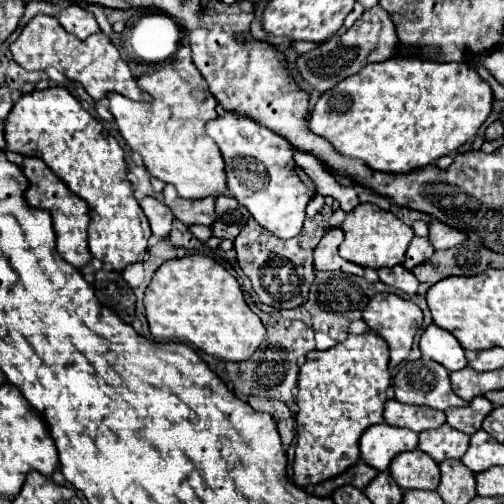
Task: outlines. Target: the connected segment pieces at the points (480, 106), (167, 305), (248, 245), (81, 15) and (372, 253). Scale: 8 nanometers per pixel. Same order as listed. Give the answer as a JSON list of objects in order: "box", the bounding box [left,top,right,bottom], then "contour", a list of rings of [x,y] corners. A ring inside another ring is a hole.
[{"box":[310,56,494,174],"contour":[[[394,56],[386,62],[366,64],[358,74],[322,92],[310,116],[310,130],[326,138],[342,156],[360,158],[376,172],[406,174],[432,164],[440,156],[454,154],[462,144],[470,142],[490,116],[492,102],[494,96],[488,82],[468,64]]]},{"box":[144,254,266,360],"contour":[[[204,254],[164,262],[154,272],[150,286],[146,288],[144,306],[150,332],[156,340],[190,342],[202,352],[222,360],[248,360],[248,356],[252,356],[266,338],[266,328],[244,302],[244,294],[236,278]]]},{"box":[234,214,324,310],"contour":[[[316,214],[314,218],[306,218],[302,232],[290,240],[280,240],[272,236],[272,232],[260,228],[260,224],[256,224],[256,220],[252,218],[244,224],[240,236],[234,240],[234,250],[242,272],[252,280],[254,292],[264,304],[278,310],[296,308],[308,298],[308,290],[314,282],[312,252],[320,242],[320,236],[324,236],[322,214]]]},{"box":[58,4,100,40],"contour":[[[70,4],[68,8],[60,10],[58,22],[64,26],[66,32],[78,36],[80,40],[86,40],[90,34],[100,32],[100,26],[98,26],[94,14],[82,10],[82,8],[76,6],[76,4]]]},{"box":[340,204,414,268],"contour":[[[360,204],[350,214],[346,214],[346,220],[342,222],[344,230],[344,242],[340,244],[340,256],[348,262],[360,264],[364,268],[390,268],[404,262],[406,248],[410,240],[414,238],[414,232],[408,224],[404,224],[400,218],[396,218],[392,212],[386,212],[378,208],[376,204]]]}]

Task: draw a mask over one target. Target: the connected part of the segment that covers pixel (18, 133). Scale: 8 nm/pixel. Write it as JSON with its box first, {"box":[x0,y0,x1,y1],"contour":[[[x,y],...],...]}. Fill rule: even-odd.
{"box":[4,86,152,272],"contour":[[[54,86],[22,94],[4,122],[4,140],[6,150],[44,160],[74,194],[88,202],[92,210],[88,246],[94,258],[110,264],[118,272],[128,264],[142,262],[152,232],[126,180],[128,166],[124,152],[116,138],[66,88]]]}

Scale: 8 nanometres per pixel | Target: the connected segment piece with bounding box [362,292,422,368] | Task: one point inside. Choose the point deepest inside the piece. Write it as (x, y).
(397, 320)

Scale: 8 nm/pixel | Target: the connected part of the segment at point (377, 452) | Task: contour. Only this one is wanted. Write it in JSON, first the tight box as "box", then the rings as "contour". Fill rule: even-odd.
{"box":[360,424,418,472],"contour":[[[388,424],[370,426],[360,438],[362,460],[378,472],[388,470],[392,458],[400,452],[414,450],[418,446],[418,434],[408,428],[394,428]]]}

